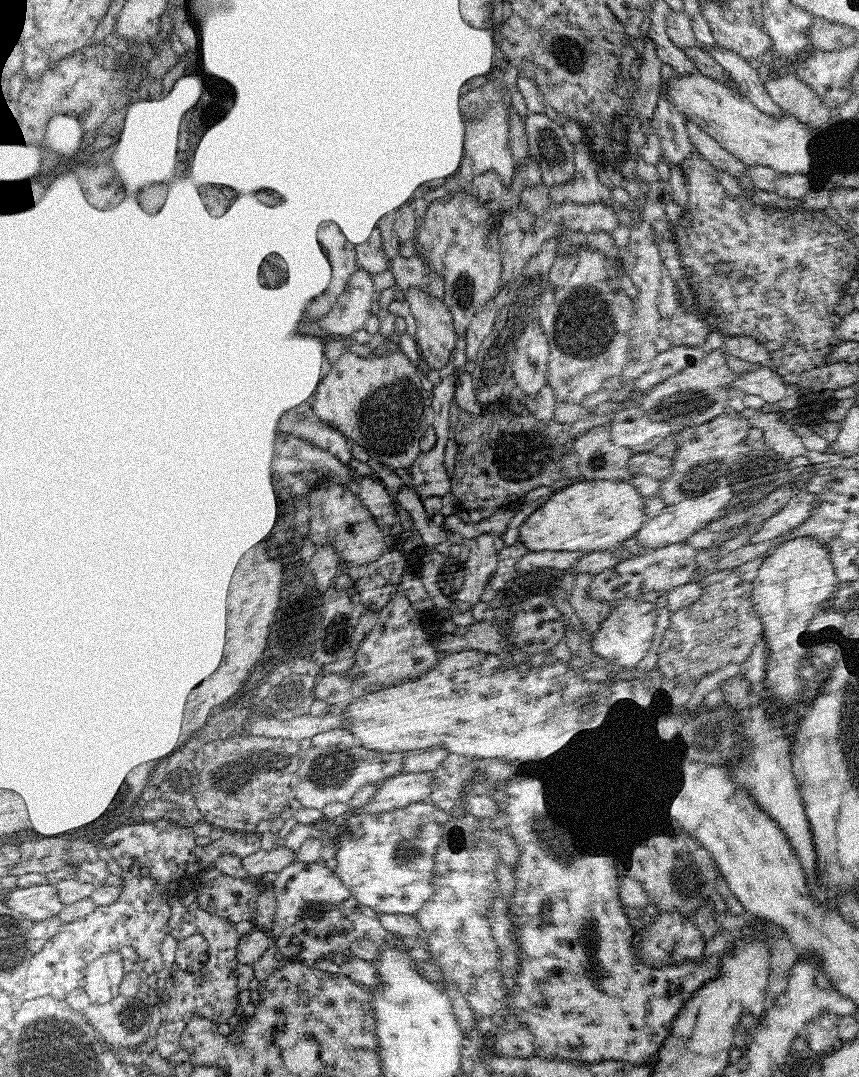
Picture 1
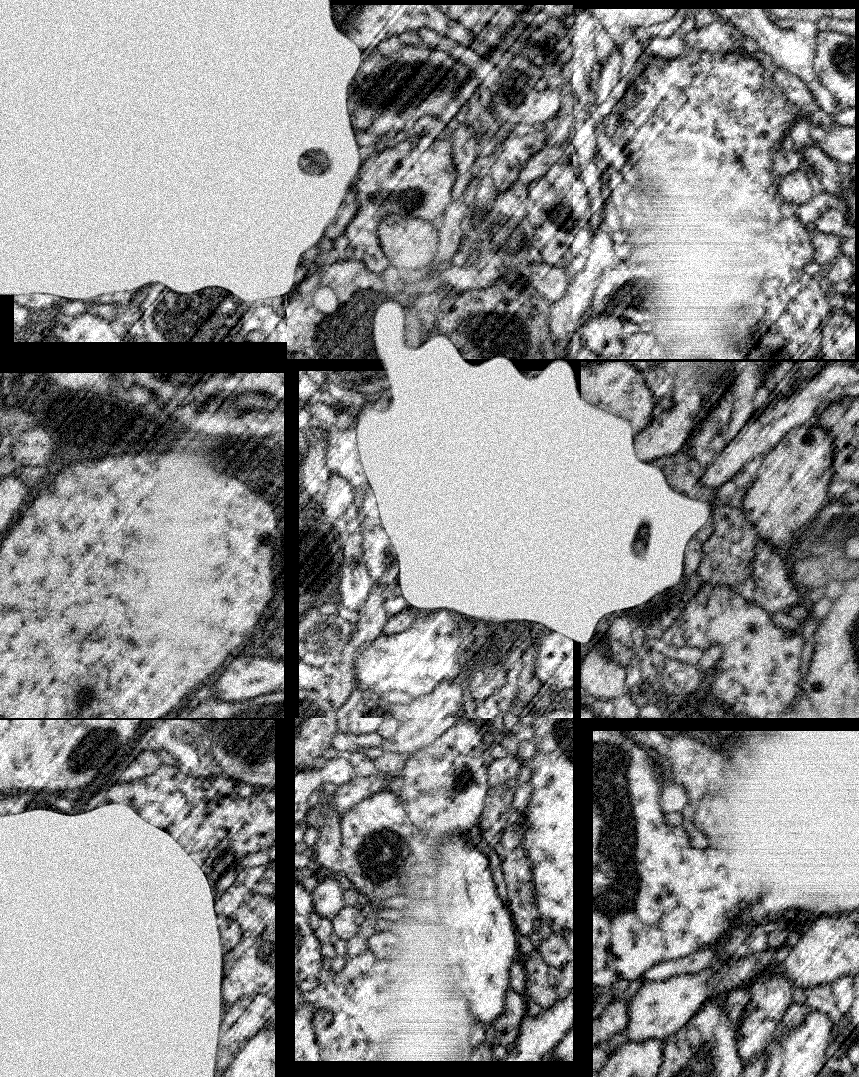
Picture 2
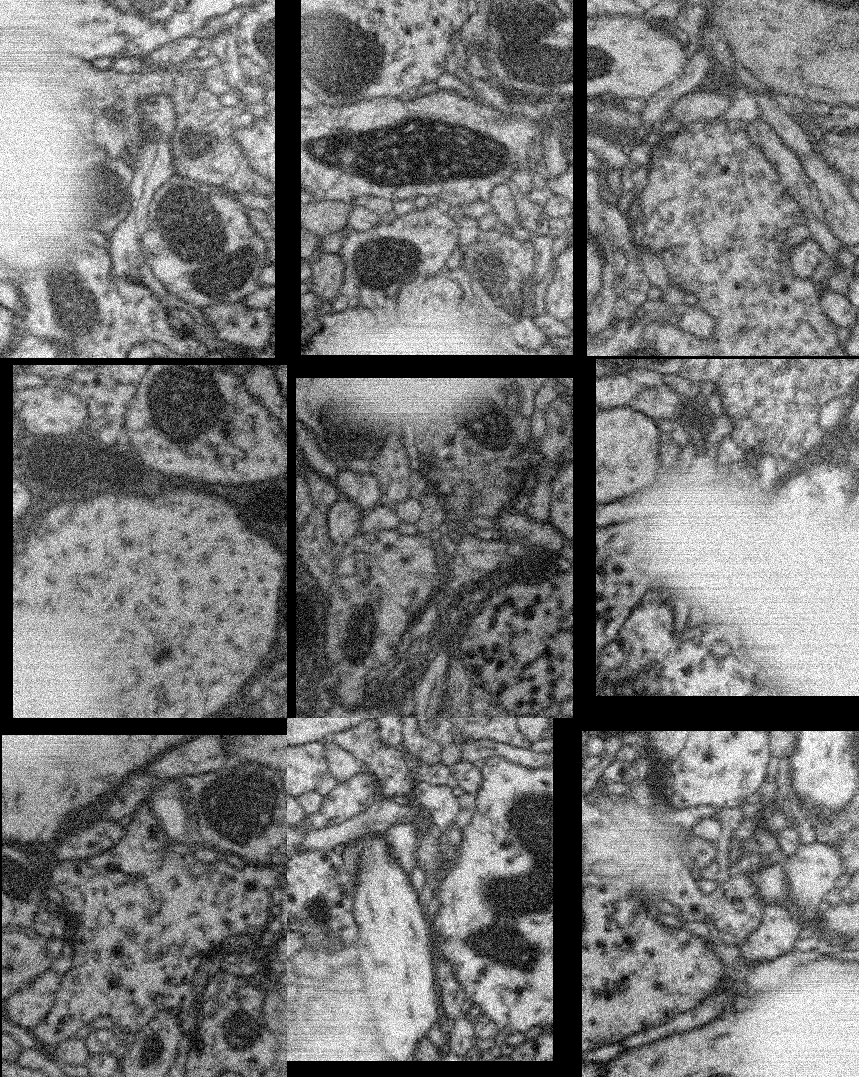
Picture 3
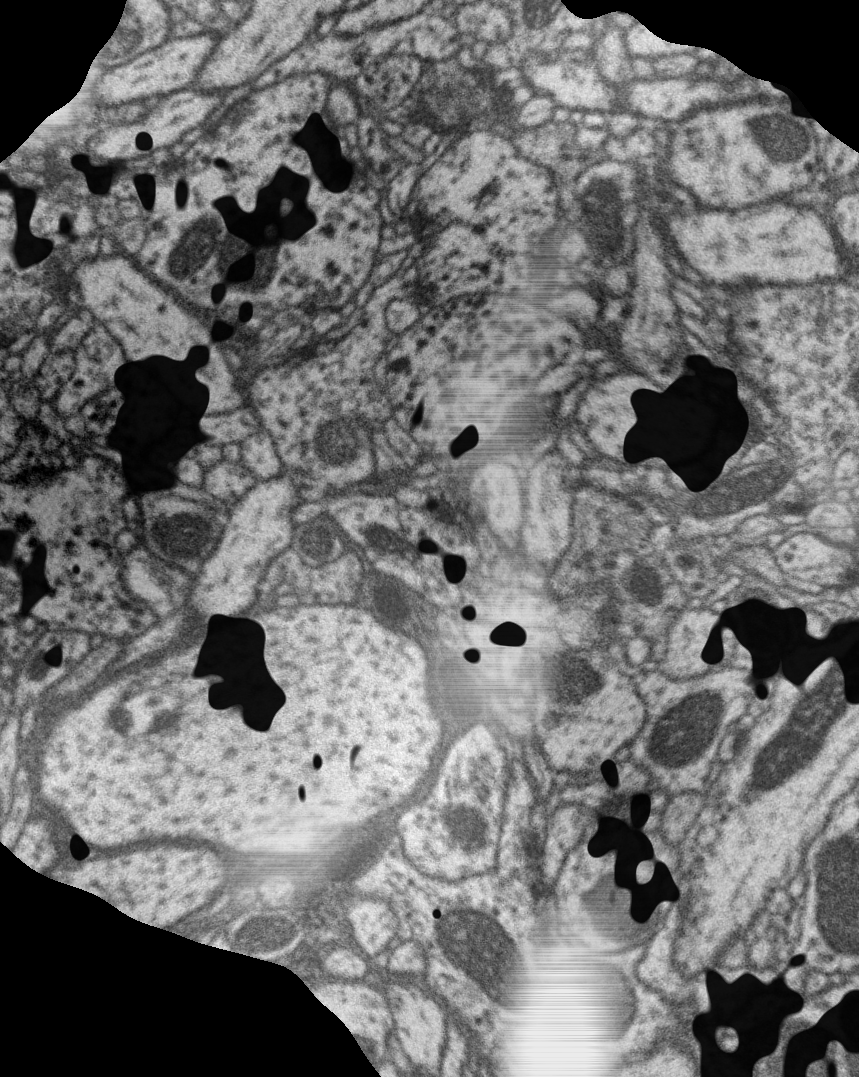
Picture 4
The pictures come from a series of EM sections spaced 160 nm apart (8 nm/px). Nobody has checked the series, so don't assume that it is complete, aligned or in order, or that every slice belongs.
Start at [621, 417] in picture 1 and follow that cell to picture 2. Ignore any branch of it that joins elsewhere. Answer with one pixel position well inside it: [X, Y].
[606, 334]

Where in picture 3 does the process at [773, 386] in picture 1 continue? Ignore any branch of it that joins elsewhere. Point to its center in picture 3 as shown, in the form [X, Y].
[693, 319]

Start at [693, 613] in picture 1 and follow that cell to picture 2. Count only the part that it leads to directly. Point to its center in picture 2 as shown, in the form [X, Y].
[728, 557]

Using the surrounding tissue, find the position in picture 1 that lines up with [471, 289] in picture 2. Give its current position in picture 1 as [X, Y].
[488, 401]

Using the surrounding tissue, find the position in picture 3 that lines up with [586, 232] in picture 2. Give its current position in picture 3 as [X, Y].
[596, 299]

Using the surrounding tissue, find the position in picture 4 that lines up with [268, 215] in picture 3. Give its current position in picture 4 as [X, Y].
[678, 834]

